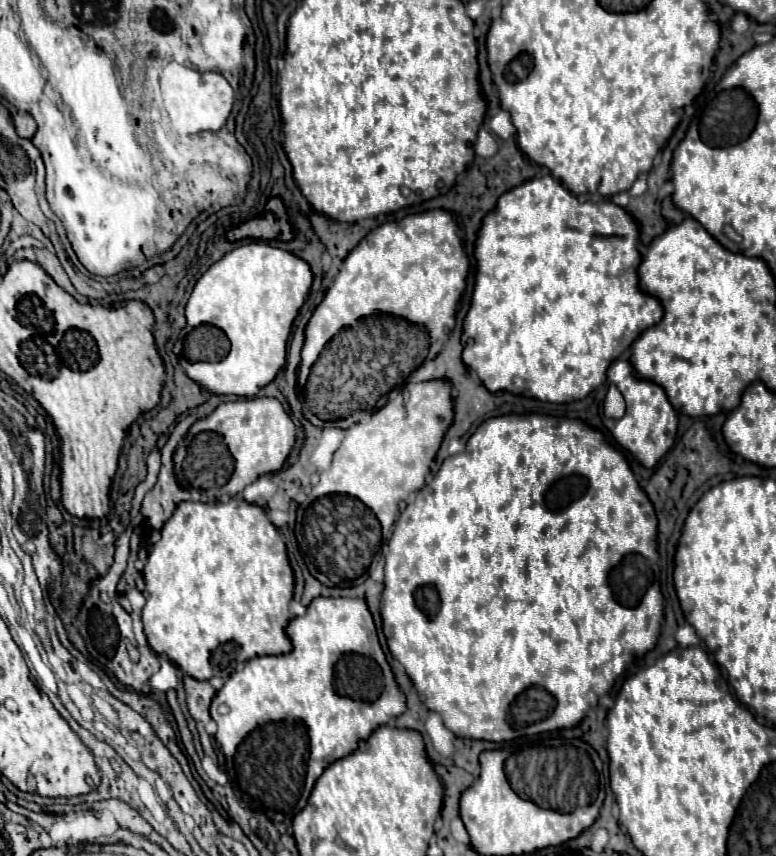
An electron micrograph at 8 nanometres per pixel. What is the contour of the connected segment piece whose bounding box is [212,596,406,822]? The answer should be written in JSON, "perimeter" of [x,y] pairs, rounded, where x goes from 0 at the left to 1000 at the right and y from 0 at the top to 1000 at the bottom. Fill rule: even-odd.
{"perimeter":[[[410,696],[399,703],[392,720],[371,729],[369,738],[379,752],[374,764],[330,766],[320,771],[312,783],[294,792],[273,818],[273,839],[281,846],[278,867],[291,883],[296,914],[314,942],[340,946],[351,960],[381,953],[394,942],[399,923],[420,895],[456,879],[461,867],[472,864],[485,848],[497,846],[505,836],[510,839],[523,829],[523,813],[510,799],[469,699]],[[284,822],[291,822],[296,832],[281,834]]]}

